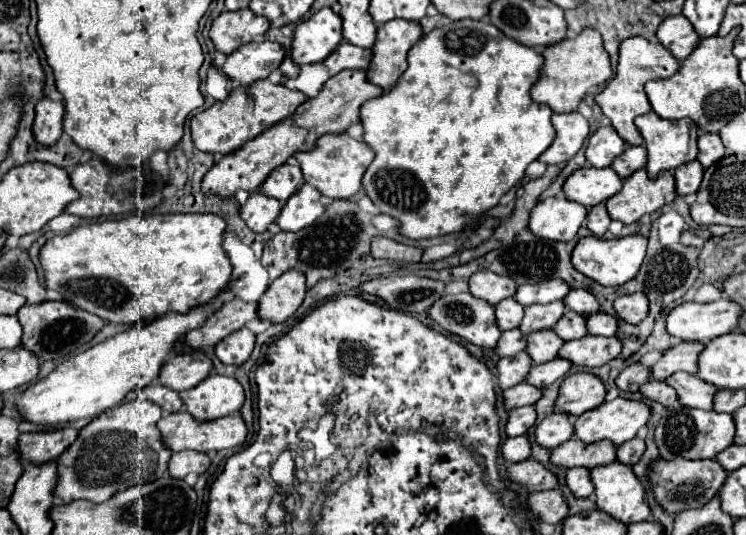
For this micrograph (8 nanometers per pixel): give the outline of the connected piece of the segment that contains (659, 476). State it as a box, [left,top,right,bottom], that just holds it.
[648,458,728,514]

